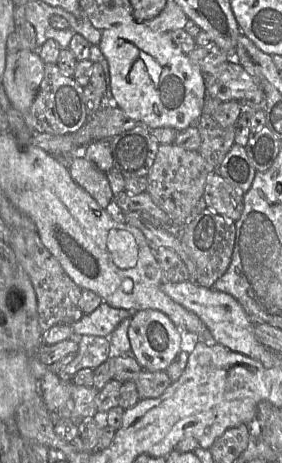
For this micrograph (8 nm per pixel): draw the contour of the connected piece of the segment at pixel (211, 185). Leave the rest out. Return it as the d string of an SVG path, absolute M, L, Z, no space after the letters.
M215 171L207 179L203 199L213 212L237 221L244 208L243 195Z

